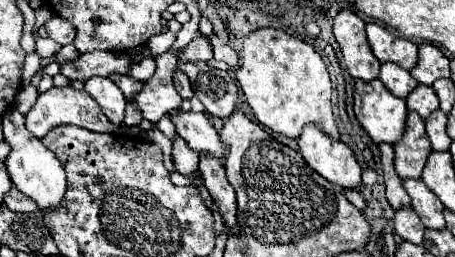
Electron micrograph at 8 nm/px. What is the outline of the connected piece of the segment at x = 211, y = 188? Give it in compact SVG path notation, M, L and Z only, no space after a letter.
M200 157L200 173L204 177L204 185L208 193L214 197L214 201L220 205L220 215L230 227L232 233L236 233L236 195L232 185L226 179L226 167L224 161L216 157Z

